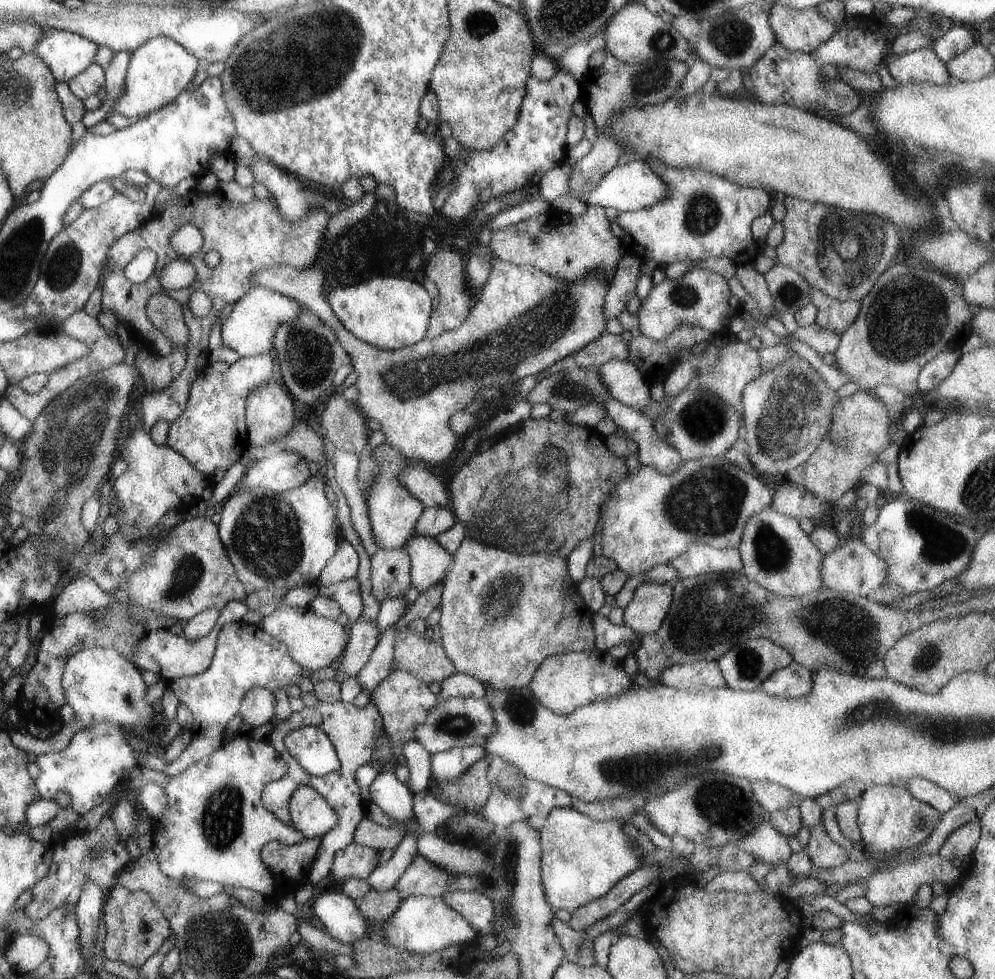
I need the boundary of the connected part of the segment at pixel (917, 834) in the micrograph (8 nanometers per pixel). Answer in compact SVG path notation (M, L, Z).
M874 784L861 795L858 812L861 842L867 853L878 857L891 851L916 848L936 830L942 814L936 808L914 798L903 784Z

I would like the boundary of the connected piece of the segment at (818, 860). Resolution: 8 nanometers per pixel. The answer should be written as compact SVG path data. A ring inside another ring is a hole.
M823 824L812 826L806 852L815 868L835 868L849 860L848 852L828 836Z

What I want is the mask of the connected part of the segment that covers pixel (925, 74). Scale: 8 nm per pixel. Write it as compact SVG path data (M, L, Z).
M930 47L915 49L904 54L887 53L882 62L898 84L920 82L941 86L951 80L946 70L946 63L941 62Z

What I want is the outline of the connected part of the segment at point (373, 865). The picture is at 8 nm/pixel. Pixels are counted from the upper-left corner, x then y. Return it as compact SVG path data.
M352 842L343 850L336 852L330 874L342 882L350 878L366 879L379 866L382 850L366 847Z

